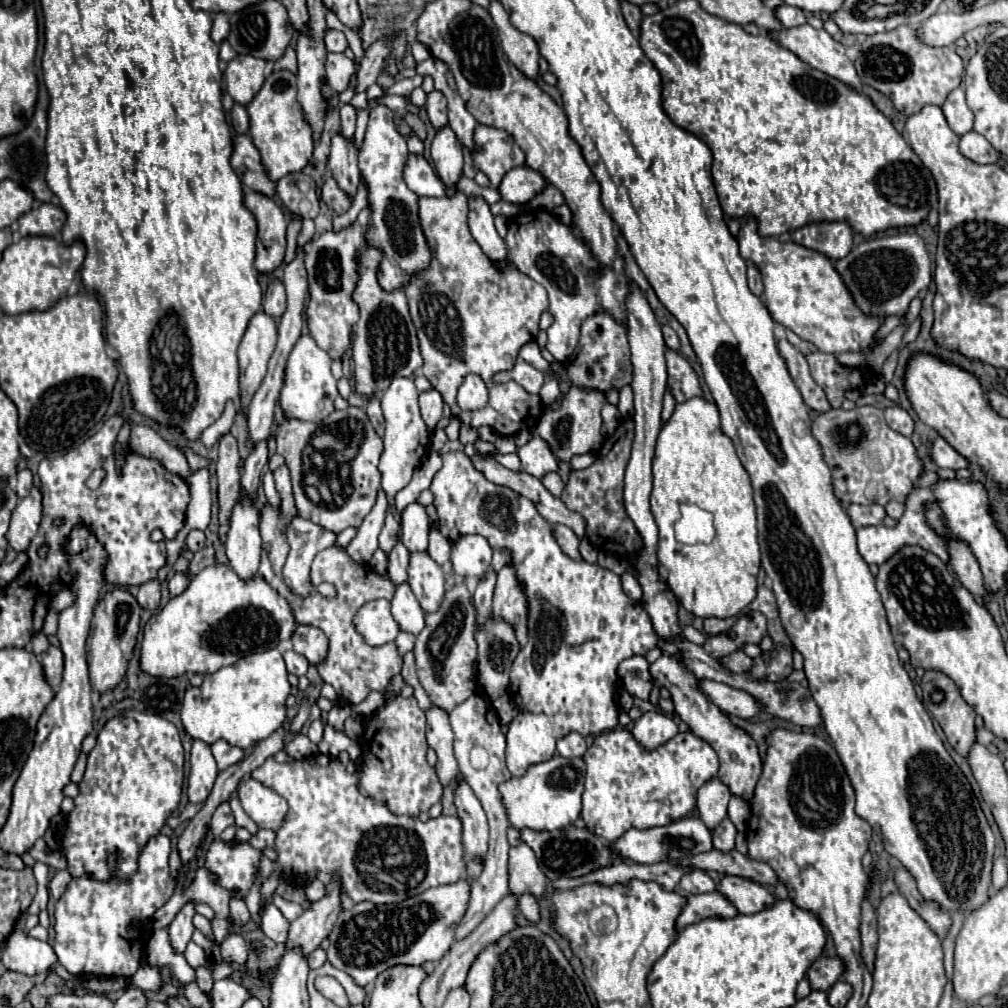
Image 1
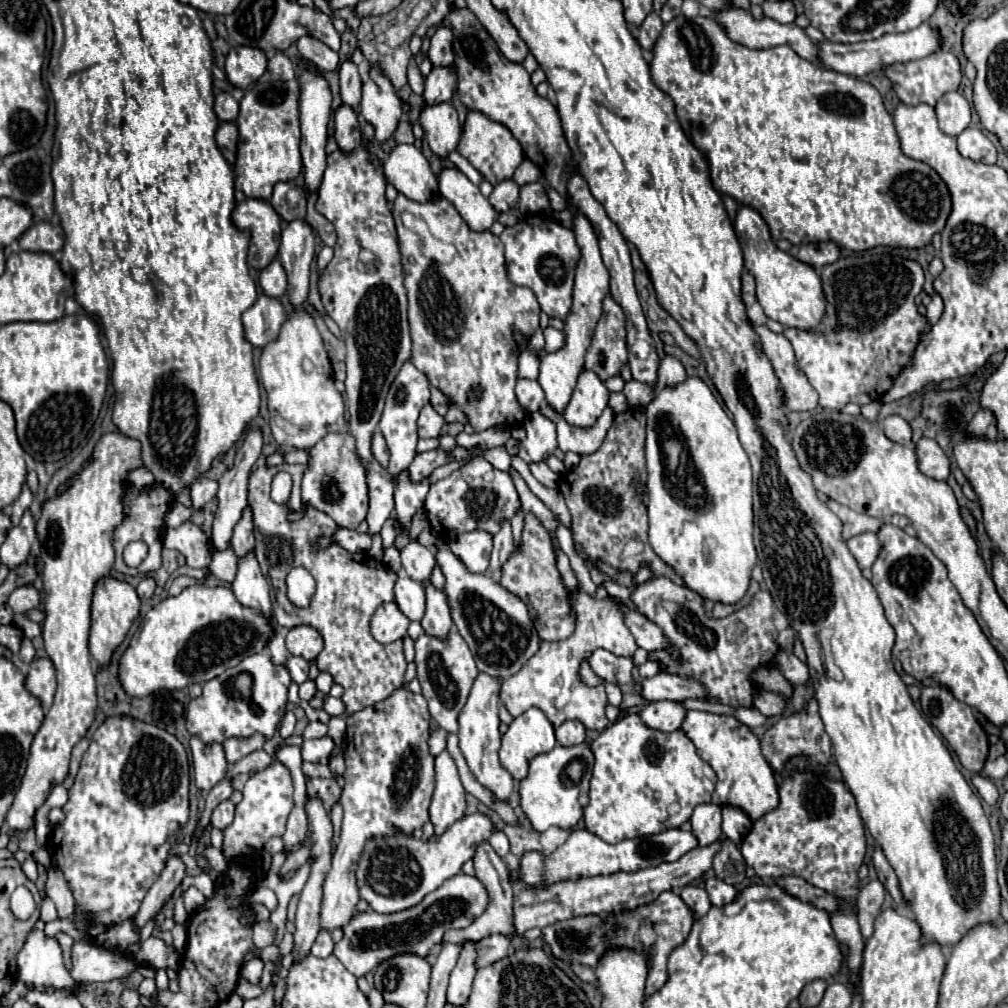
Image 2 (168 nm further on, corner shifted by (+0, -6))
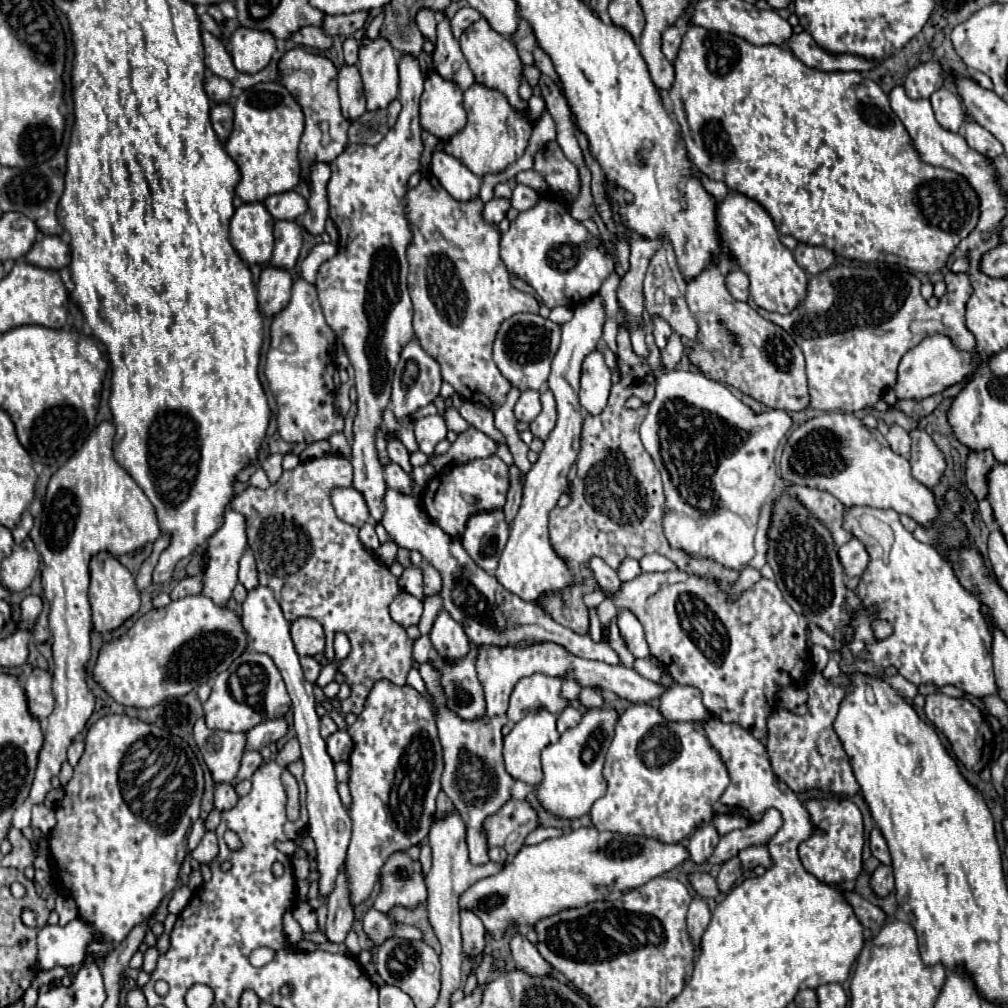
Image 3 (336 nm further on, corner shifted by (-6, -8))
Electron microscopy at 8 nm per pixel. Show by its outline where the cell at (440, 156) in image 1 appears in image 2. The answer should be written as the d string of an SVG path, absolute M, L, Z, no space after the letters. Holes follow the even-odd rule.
M452 103L426 105L420 111L420 125L426 131L426 141L438 157L454 151L460 139L460 121Z

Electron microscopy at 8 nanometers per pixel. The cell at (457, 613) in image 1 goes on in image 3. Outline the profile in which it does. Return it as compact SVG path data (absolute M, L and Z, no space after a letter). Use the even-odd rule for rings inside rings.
M470 643L468 655L448 661L442 657L428 659L440 673L440 687L446 695L446 705L464 721L476 721L484 713L484 693L476 677L478 645Z

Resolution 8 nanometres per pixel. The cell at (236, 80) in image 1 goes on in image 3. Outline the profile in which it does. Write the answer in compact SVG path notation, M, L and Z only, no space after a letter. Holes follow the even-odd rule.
M238 27L230 37L230 55L240 73L262 71L276 51L276 39L266 31Z

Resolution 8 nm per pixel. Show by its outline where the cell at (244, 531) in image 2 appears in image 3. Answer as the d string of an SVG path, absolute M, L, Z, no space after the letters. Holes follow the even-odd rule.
M248 547L240 559L240 571L238 571L238 579L246 589L254 589L258 585L258 573L256 573L256 559L252 549Z

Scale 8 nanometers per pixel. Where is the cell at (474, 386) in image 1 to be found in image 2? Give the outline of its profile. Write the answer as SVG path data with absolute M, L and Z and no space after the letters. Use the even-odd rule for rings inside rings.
M518 379L518 383L516 383L516 397L518 397L518 403L520 403L522 411L524 413L532 413L532 411L540 409L540 405L544 401L544 391L538 385L538 381Z

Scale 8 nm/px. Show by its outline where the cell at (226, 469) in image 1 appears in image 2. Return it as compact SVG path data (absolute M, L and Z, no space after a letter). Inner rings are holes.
M232 549L226 551L214 551L212 555L212 563L210 563L210 573L226 583L232 583L236 577L236 569L238 569L238 559L234 555Z

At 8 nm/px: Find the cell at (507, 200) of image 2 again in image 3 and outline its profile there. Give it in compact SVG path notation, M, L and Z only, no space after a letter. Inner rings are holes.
M494 197L486 203L484 207L484 221L486 223L500 223L506 217L506 211L510 209L510 199L502 199L502 197Z

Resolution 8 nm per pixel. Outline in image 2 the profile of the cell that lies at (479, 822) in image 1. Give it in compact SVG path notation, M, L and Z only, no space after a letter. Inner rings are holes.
M482 843L478 845L478 851L474 855L474 867L476 867L476 877L482 879L484 887L490 891L490 905L486 909L484 915L480 915L478 919L472 921L472 925L468 929L450 929L444 933L442 937L442 943L440 945L446 945L446 943L460 943L464 939L474 939L474 941L480 941L488 935L508 935L508 937L514 937L516 935L516 929L514 929L514 915L512 915L512 905L514 905L514 891L512 891L512 885L508 881L508 867L506 863L496 855L496 851L490 847L490 843Z

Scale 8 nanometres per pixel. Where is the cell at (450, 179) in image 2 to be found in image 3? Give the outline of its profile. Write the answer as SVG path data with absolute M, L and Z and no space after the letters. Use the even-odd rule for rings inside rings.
M434 151L430 171L458 201L472 201L472 197L478 197L480 193L482 179L444 151Z

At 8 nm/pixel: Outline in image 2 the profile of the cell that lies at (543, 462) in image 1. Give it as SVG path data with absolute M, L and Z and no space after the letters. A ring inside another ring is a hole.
M540 411L530 413L526 417L526 437L522 441L522 447L518 455L526 461L544 461L548 453L554 453L558 447L556 443L556 423L542 415Z

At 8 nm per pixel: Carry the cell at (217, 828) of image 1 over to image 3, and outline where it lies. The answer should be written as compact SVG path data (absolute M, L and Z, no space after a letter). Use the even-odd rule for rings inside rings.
M220 783L216 785L216 793L214 793L214 807L224 813L224 809L232 809L232 805L236 805L238 801L238 795L236 791L232 789L232 785L228 783Z

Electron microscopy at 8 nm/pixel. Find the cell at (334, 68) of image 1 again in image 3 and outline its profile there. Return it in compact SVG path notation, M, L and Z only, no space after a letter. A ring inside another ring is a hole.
M304 27L298 33L292 35L292 41L300 47L316 49L316 51L328 51L332 47L332 37L328 37L322 29L318 27Z

